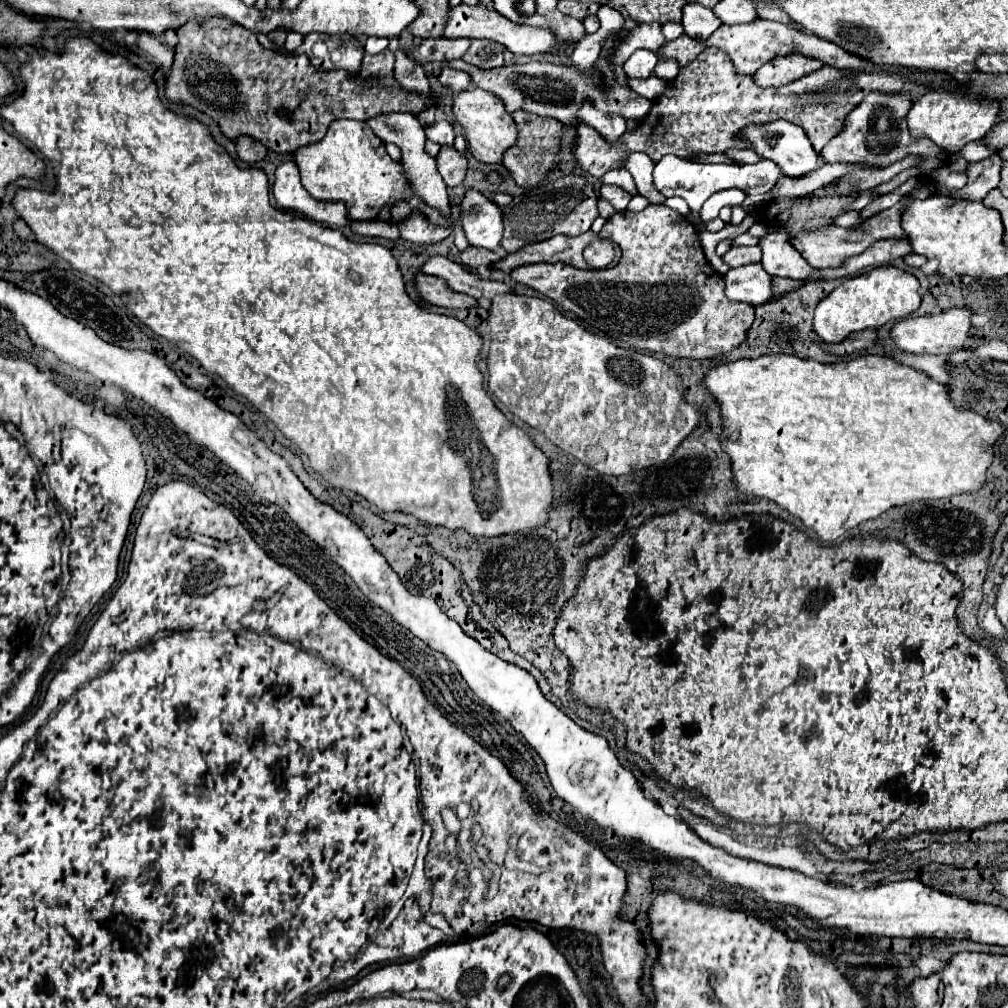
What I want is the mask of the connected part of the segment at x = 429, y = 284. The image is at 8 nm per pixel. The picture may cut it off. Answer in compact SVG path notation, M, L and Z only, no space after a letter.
M422 272L416 274L416 290L430 304L444 306L444 308L470 308L476 304L474 298L450 290L446 280L442 280L438 276L428 276Z

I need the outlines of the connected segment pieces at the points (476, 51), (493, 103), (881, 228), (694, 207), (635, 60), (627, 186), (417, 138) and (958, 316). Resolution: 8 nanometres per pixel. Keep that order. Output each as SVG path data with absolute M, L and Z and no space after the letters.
M472 40L472 46L462 56L464 62L478 68L500 68L504 64L504 50L500 44L490 40Z
M470 86L468 90L460 92L454 96L452 102L452 112L456 116L456 120L462 124L466 140L468 140L468 148L474 154L474 158L478 158L480 162L486 164L498 164L502 160L502 152L510 146L514 146L516 142L516 124L512 120L512 116L504 110L504 104L490 92L480 90L476 86Z
M900 200L898 203L882 210L878 214L866 218L862 224L852 226L852 228L840 228L840 226L830 226L824 230L816 230L816 232L802 232L794 238L790 238L792 246L806 258L806 262L818 270L826 270L826 268L840 268L848 258L862 254L866 248L870 248L872 244L876 244L882 238L904 238L904 230L901 226L901 216L904 211L904 202Z
M665 155L654 170L654 188L664 194L666 198L670 196L680 196L688 202L692 217L703 228L708 228L712 232L721 230L725 223L719 218L710 221L703 221L700 216L702 204L716 192L728 190L728 188L742 188L746 194L766 194L770 192L780 178L780 170L772 160L760 160L756 164L736 164L736 162L724 162L724 164L696 164L690 160L682 160L675 155Z
M636 50L624 63L623 69L631 78L648 78L654 74L658 58L648 50Z
M618 168L618 170L610 170L602 176L602 184L616 184L616 186L622 186L624 190L628 190L630 194L638 194L636 192L636 184L632 180L632 174L624 168Z
M388 112L388 114L378 114L372 120L366 120L366 124L374 130L374 134L384 140L384 142L394 142L400 150L402 150L402 176L408 182L408 186L412 188L414 194L418 194L428 206L436 208L446 220L450 220L450 198L446 192L446 184L442 180L442 176L436 170L436 160L432 156L428 156L424 152L424 128L420 126L418 118L414 114L404 114L404 112Z
M950 308L930 316L908 316L890 328L890 338L900 350L910 354L948 356L960 350L970 338L970 312L966 308Z

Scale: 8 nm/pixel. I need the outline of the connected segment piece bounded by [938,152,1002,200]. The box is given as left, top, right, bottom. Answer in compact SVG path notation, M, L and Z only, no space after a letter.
M996 152L996 154L988 156L982 162L970 164L970 168L968 168L968 184L962 190L940 188L938 192L952 194L956 198L966 198L966 200L982 200L992 188L998 186L1000 170L1002 170L1002 158Z

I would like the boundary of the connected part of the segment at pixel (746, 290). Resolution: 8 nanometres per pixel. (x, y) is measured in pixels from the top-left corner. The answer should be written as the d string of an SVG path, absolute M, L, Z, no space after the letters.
M746 264L740 268L730 268L724 276L726 298L748 302L750 306L764 304L772 298L770 276L764 272L762 264Z

